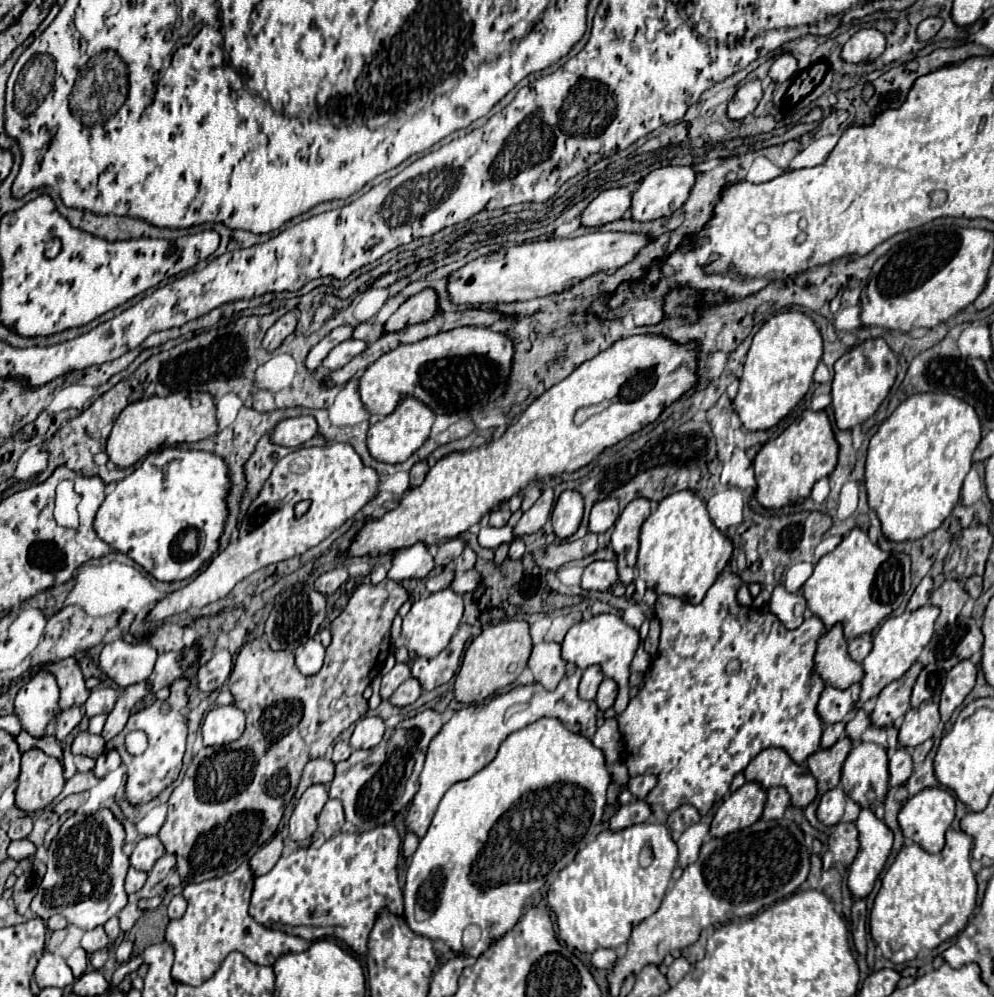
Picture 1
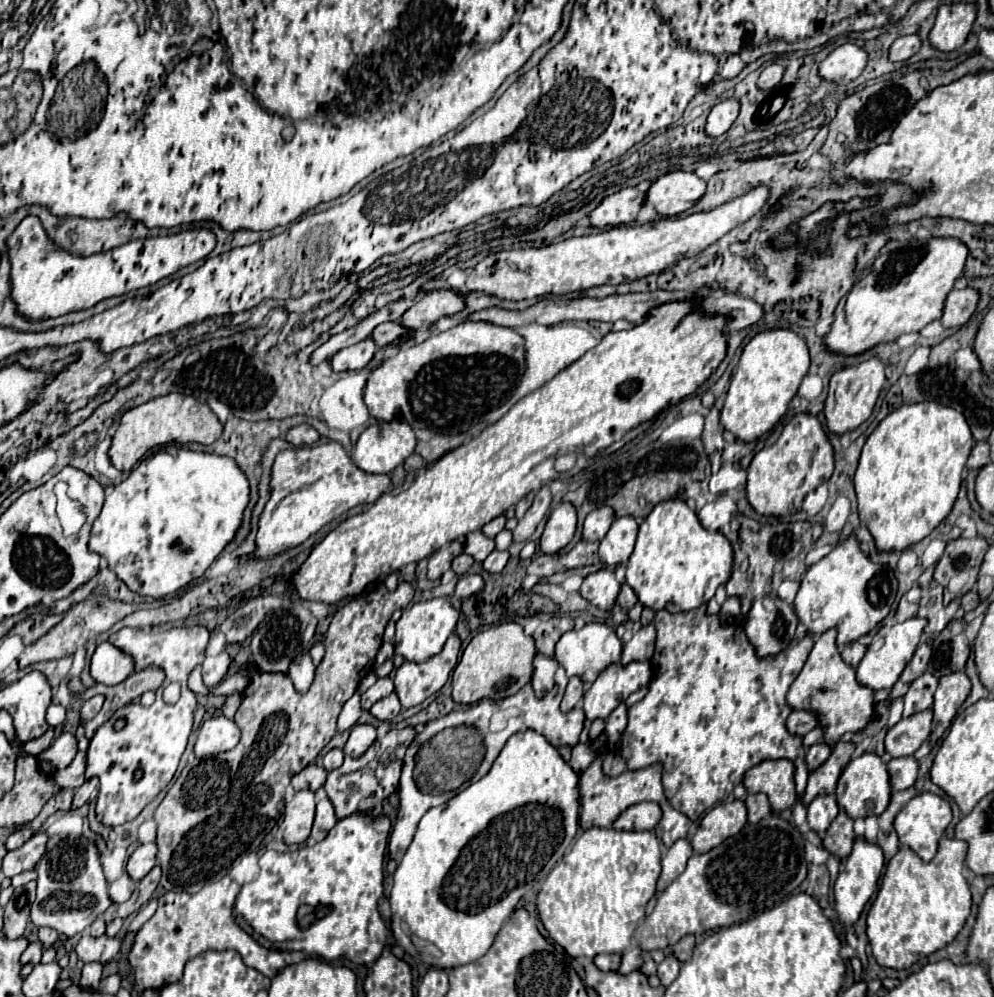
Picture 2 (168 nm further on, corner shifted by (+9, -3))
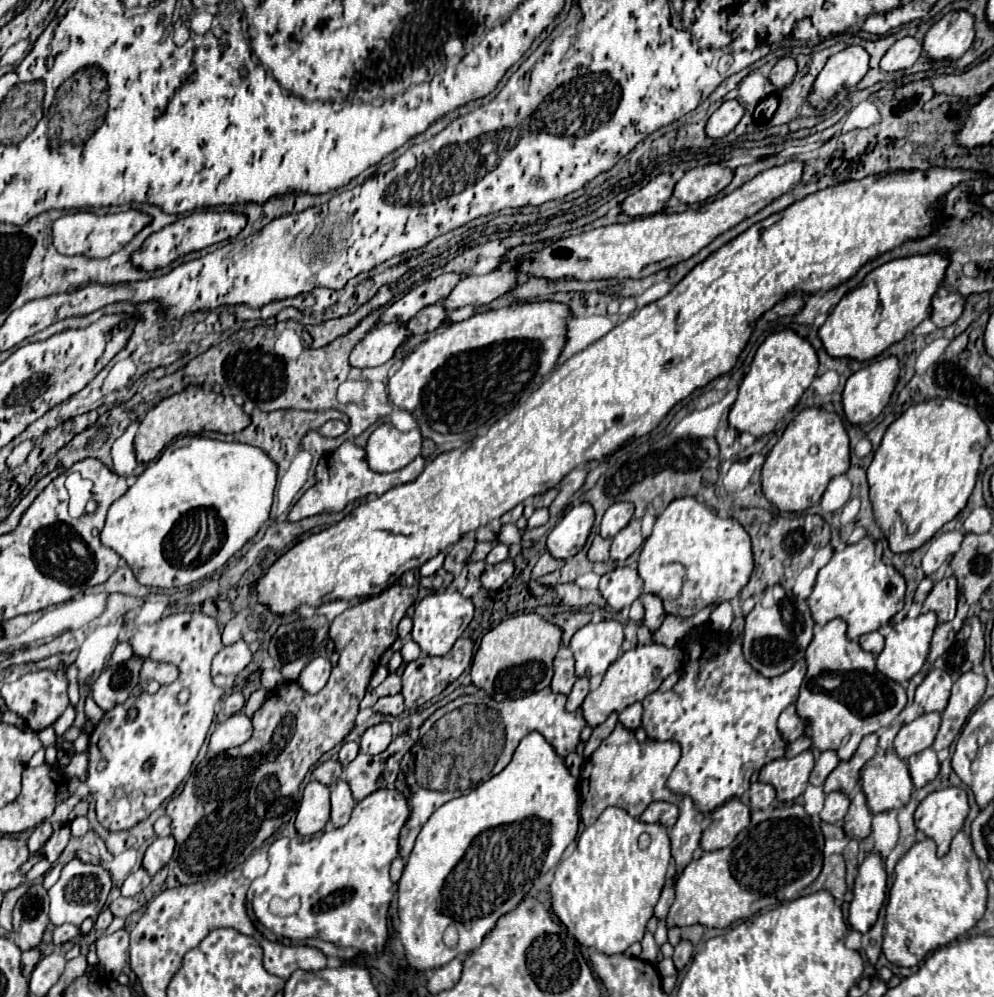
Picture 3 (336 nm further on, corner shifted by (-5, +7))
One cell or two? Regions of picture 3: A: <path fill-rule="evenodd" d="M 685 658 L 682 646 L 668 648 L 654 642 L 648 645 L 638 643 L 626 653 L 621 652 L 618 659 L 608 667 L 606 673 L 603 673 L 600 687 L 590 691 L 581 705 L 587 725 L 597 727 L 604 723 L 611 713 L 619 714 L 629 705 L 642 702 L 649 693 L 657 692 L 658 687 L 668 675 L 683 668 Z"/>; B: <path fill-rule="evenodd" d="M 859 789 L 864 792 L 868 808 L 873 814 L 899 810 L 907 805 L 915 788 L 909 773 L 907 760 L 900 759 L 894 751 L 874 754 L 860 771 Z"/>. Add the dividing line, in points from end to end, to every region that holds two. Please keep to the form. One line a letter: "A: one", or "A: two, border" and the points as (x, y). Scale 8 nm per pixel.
A: one
B: one

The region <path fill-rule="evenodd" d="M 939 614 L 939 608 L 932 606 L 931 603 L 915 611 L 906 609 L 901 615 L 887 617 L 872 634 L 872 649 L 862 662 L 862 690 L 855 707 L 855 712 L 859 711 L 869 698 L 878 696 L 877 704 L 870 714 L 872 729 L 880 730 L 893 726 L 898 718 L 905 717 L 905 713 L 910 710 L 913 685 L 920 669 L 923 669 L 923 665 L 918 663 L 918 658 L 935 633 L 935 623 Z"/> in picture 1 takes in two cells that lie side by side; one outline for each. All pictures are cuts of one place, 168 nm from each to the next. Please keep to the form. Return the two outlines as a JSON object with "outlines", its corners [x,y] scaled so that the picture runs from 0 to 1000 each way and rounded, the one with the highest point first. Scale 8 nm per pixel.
{"outlines":[[[[937,605],[927,608],[924,612],[914,613],[911,611],[908,616],[903,618],[895,617],[877,636],[877,651],[874,657],[868,661],[867,670],[869,673],[866,682],[866,696],[864,703],[860,709],[860,714],[864,713],[877,698],[883,698],[886,692],[892,686],[904,682],[919,666],[924,665],[924,660],[930,650],[934,648],[938,638],[941,635],[942,621],[946,616],[943,608]]],[[[921,665],[904,682],[900,682],[883,696],[882,706],[875,716],[877,731],[885,732],[898,728],[898,725],[916,710],[915,699],[919,687],[921,687],[922,678],[926,671],[929,671],[927,665]]]]}

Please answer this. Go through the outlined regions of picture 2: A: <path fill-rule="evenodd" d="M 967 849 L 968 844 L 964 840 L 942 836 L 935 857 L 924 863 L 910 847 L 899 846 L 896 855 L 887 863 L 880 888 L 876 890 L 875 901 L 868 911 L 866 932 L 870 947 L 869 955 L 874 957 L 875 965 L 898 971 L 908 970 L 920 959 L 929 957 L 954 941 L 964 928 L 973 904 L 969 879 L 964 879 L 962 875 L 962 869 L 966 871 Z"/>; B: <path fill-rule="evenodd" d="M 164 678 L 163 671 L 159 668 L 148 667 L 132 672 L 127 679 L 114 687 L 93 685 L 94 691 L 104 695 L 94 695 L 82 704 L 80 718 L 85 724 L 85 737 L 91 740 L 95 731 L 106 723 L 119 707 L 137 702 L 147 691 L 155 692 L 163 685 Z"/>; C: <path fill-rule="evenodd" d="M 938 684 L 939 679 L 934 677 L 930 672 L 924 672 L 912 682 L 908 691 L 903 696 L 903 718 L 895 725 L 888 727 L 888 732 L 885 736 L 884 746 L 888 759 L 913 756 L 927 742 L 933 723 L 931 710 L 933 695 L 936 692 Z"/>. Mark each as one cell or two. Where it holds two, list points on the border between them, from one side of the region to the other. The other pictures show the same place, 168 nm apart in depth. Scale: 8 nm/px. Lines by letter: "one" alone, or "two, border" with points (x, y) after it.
A: one
B: two, border (104, 694), (101, 709), (84, 723)
C: two, border (930, 709), (928, 708), (903, 718)

